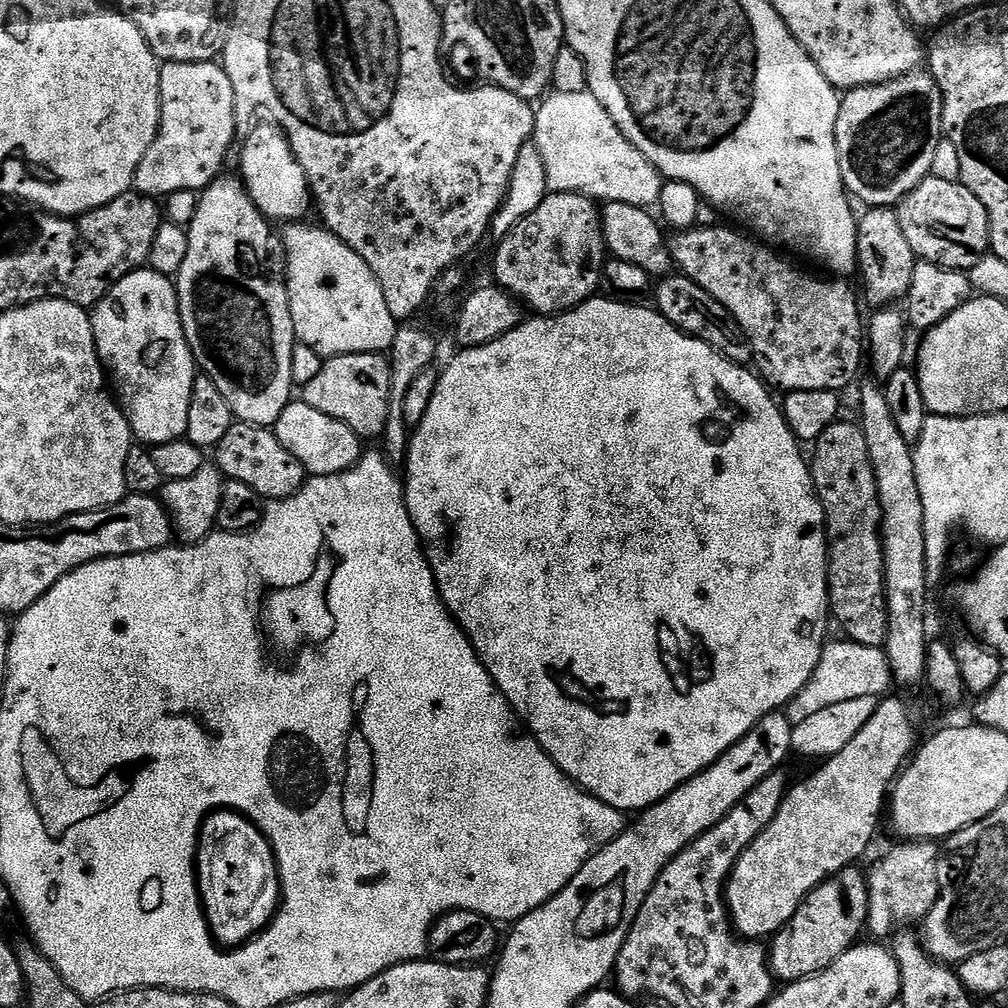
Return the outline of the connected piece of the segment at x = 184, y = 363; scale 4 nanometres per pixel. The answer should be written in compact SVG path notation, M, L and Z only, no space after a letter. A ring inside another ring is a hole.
M145 266L116 283L91 309L90 315L100 362L114 389L114 399L132 428L133 437L144 446L181 439L186 430L186 418L190 414L190 398L198 369L180 321L175 283Z

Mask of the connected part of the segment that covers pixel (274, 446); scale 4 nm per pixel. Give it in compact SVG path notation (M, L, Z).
M233 422L220 445L214 449L214 456L216 467L227 479L246 482L246 486L264 497L265 501L285 500L297 495L304 486L306 473L302 462L298 462L282 442L278 442L271 427L259 428L257 424Z

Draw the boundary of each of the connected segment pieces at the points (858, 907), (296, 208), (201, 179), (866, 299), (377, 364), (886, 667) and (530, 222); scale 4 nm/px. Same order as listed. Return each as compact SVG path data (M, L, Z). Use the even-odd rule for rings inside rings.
M853 866L851 868L843 868L837 876L831 876L830 879L825 880L824 883L820 884L815 890L804 899L802 906L798 906L798 910L794 914L794 918L789 922L786 928L781 928L775 936L771 937L770 940L770 963L772 966L773 977L780 982L791 982L794 980L804 980L807 976L813 976L818 974L822 970L826 970L826 966L833 964L837 958L842 954L846 954L846 950L853 947L861 939L860 931L865 931L868 923L868 882L865 873L859 872L859 867Z
M275 123L260 124L244 140L244 149L240 152L240 172L242 183L254 206L269 221L300 222L310 212L310 193L308 179L298 166L292 148L284 133Z
M209 62L207 64L169 64L165 63L160 70L160 125L156 131L154 142L150 142L150 146L146 150L146 154L142 158L142 162L136 168L135 191L140 192L143 196L151 196L153 198L161 198L160 196L172 196L175 192L179 194L196 194L201 190L213 184L221 175L220 172L224 168L224 159L228 156L228 151L232 148L232 139L236 136L236 111L238 105L236 95L234 94L234 86L230 86L230 78L225 74L223 67L219 63Z
M895 207L868 208L865 213L856 221L856 267L860 284L864 287L863 303L867 307L869 304L869 309L879 310L907 297L918 258L914 250L910 250L906 234L902 234L902 222L898 222Z
M379 352L366 354L342 354L329 356L324 361L322 370L306 382L302 390L302 399L306 406L314 406L330 418L338 418L354 434L365 441L383 437L384 427L388 421L390 406L390 378L392 366L387 355ZM368 439L368 440L367 440Z
M852 641L826 642L814 674L810 676L806 686L791 700L784 713L794 727L809 719L811 715L835 704L860 699L863 696L881 697L887 693L885 691L893 685L893 682L888 656L881 647L862 646Z
M549 192L544 197L542 206L538 206L538 210L534 210L534 214L522 218L522 222L518 222L518 226L514 226L514 230L510 230L497 243L500 245L496 248L496 265L492 268L493 274L496 275L495 283L503 288L509 296L515 296L521 305L527 306L529 304L536 316L555 316L558 312L568 312L571 308L577 308L579 304L584 304L587 300L593 299L600 287L600 274L606 259L604 227L600 224L601 215L602 212L597 201L590 196L583 196L581 192Z

